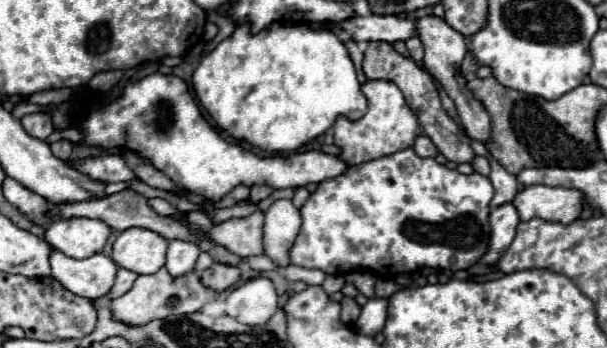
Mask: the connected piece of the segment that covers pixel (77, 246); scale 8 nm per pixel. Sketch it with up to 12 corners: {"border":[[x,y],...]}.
{"border":[[56,219],[46,241],[74,259],[100,253],[112,229],[100,219]]}

